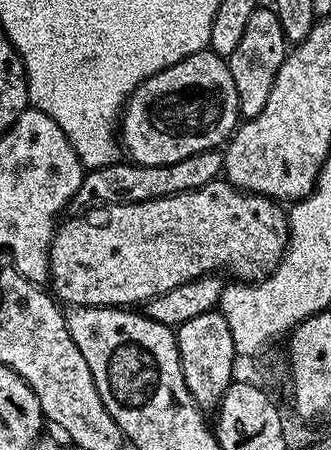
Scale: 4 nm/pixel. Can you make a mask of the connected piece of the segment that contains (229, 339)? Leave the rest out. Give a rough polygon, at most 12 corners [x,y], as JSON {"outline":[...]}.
{"outline":[[215,309],[177,327],[183,380],[214,412],[236,378],[229,321]]}

